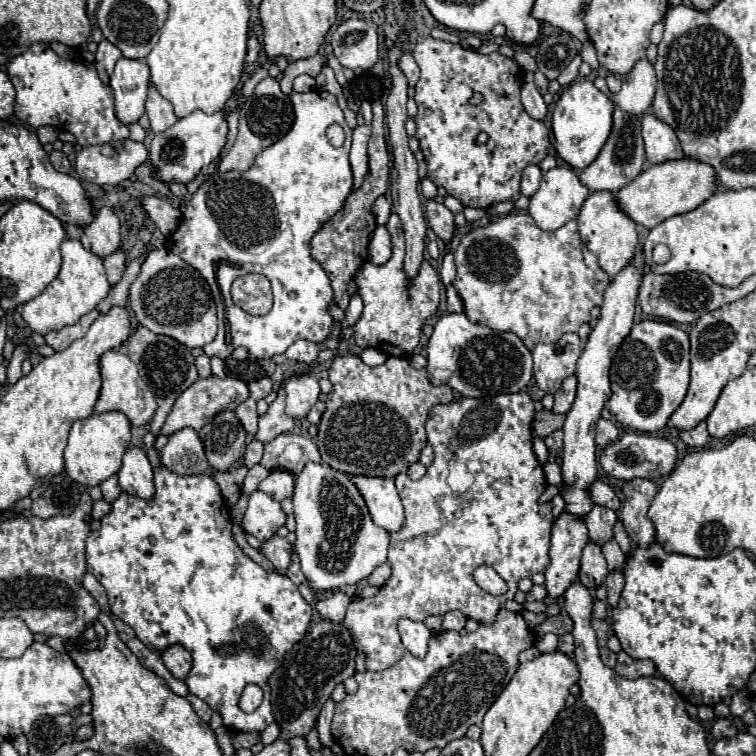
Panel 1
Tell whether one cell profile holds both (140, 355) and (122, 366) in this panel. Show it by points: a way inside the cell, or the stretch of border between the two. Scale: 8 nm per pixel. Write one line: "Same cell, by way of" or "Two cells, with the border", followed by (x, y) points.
Two cells, with the border (125, 351), (128, 358), (138, 367), (140, 378), (144, 380), (148, 390), (152, 392), (156, 399), (157, 410), (150, 424)

